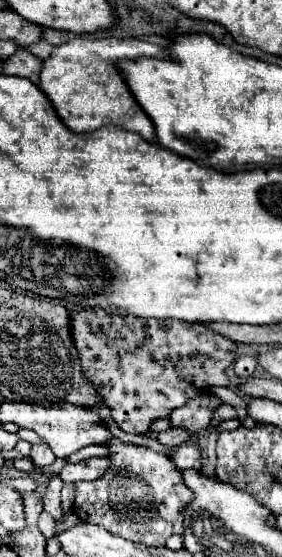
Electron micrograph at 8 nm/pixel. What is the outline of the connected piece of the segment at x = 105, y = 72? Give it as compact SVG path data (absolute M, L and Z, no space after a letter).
M73 39L69 43L63 43L59 47L53 49L51 57L47 61L43 61L43 71L41 71L41 91L51 99L57 115L61 117L61 121L77 133L91 133L97 131L105 125L117 125L121 129L129 129L139 133L141 137L145 137L147 141L155 141L155 127L153 121L149 119L149 115L141 109L141 105L137 105L121 69L119 69L119 61L121 59L137 59L141 55L147 57L155 57L155 59L167 59L169 57L169 49L155 45L155 43L147 43L147 41L139 41L139 39L127 39L127 41L119 41L119 39Z

